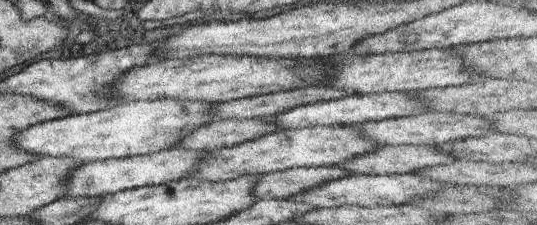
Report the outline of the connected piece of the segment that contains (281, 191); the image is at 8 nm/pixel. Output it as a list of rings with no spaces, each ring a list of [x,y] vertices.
[[[320,166],[285,169],[261,175],[252,191],[258,199],[290,199],[308,189],[352,175],[343,166]]]

